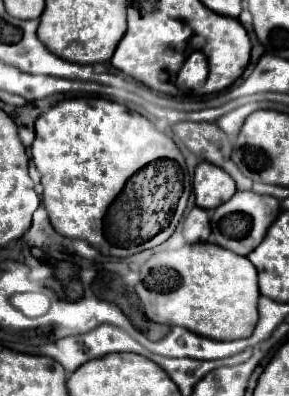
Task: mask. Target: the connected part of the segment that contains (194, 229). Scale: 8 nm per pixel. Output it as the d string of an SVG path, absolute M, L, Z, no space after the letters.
M194 207L186 221L184 221L184 239L186 243L200 243L206 241L210 235L210 221L208 221L208 211Z

